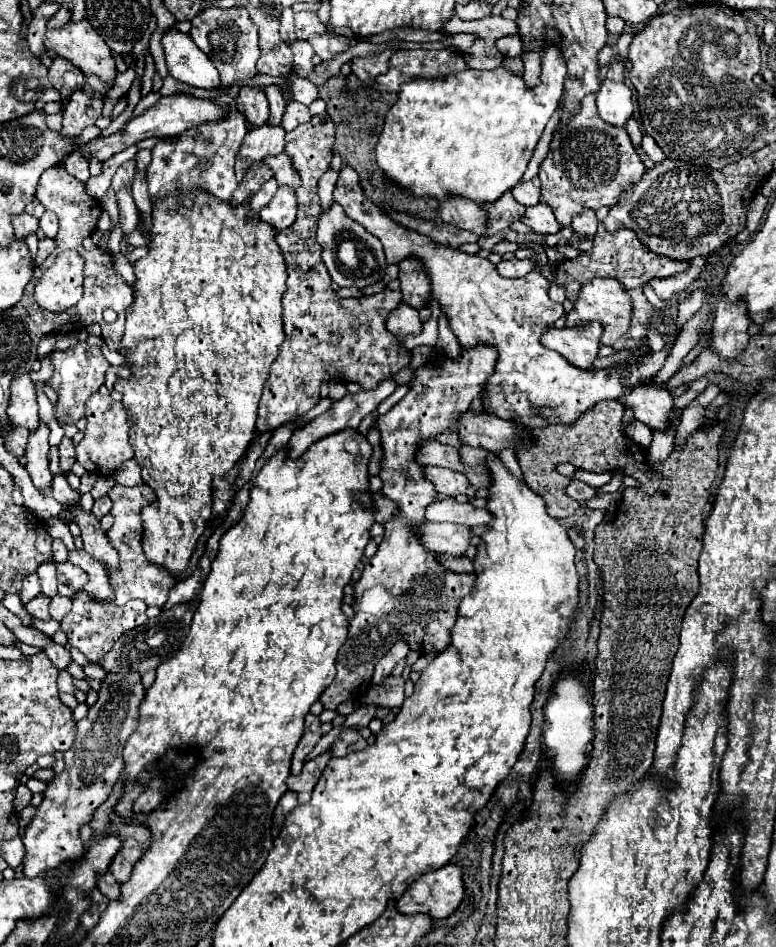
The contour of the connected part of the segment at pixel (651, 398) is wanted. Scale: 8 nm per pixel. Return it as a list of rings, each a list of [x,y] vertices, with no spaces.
[[[640,385],[618,401],[622,401],[624,407],[632,409],[634,417],[646,423],[650,429],[666,429],[672,417],[680,415],[680,411],[674,411],[674,399],[666,389]]]

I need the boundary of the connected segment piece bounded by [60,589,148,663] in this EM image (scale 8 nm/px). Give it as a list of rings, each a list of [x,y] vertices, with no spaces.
[[[80,589],[76,595],[72,595],[72,611],[70,615],[60,623],[62,629],[68,633],[68,643],[76,649],[80,649],[88,661],[96,663],[100,661],[112,647],[114,643],[130,629],[146,623],[146,603],[144,601],[130,601],[122,607],[114,605],[114,603],[96,603],[94,599],[88,599],[88,595],[84,595],[84,591]]]

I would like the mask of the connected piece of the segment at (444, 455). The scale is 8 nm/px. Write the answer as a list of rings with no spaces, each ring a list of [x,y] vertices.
[[[428,439],[428,443],[420,447],[420,455],[416,455],[416,461],[420,461],[420,465],[438,465],[452,471],[464,471],[458,447],[442,445],[434,439]]]

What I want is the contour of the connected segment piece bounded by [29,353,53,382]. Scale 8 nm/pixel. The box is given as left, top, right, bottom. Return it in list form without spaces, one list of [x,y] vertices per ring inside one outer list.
[[[49,353],[44,359],[43,359],[43,367],[38,371],[30,371],[29,375],[32,379],[32,381],[42,381],[47,382],[53,375],[53,365],[51,364],[50,360],[50,354]]]

